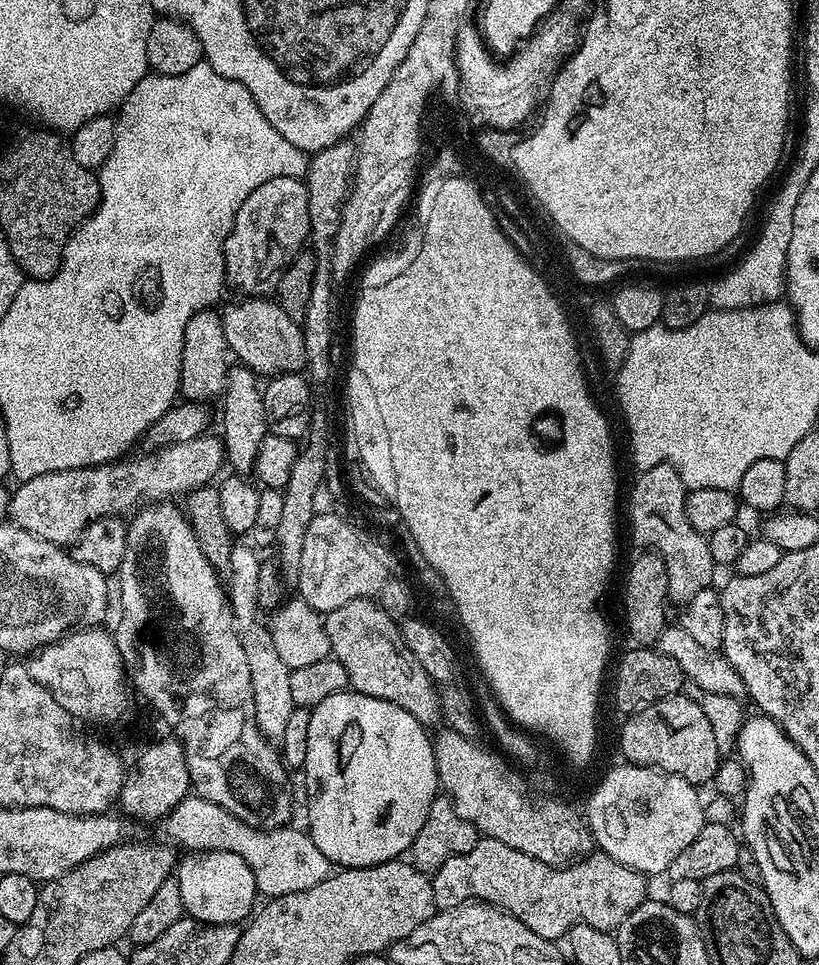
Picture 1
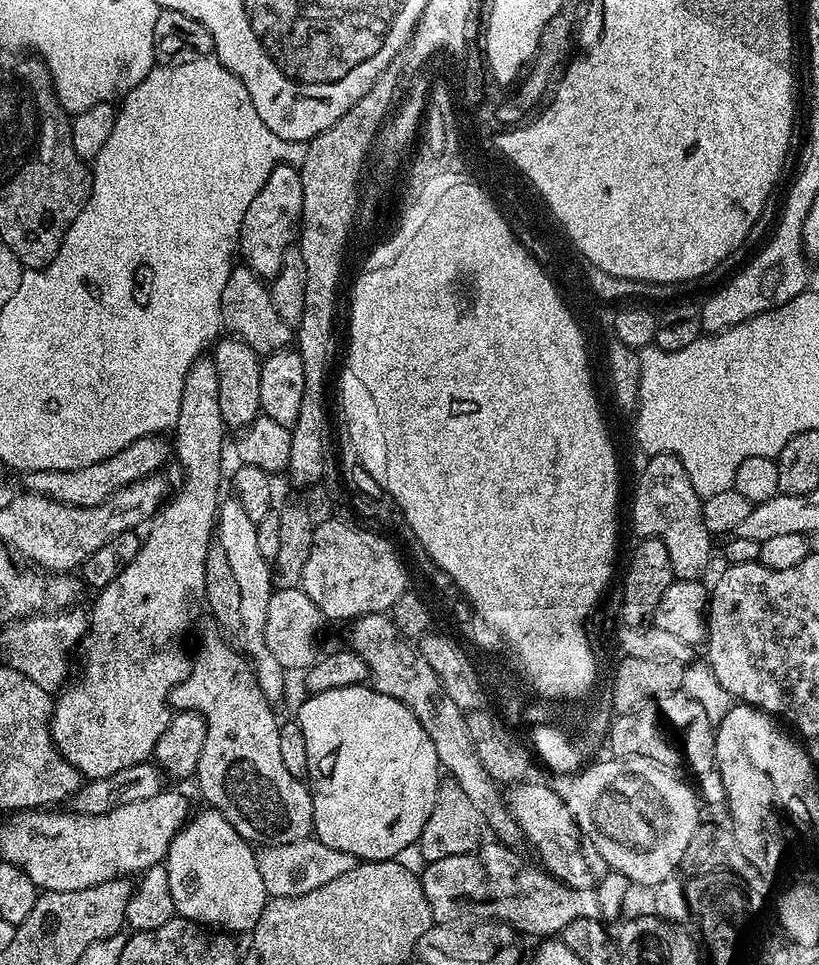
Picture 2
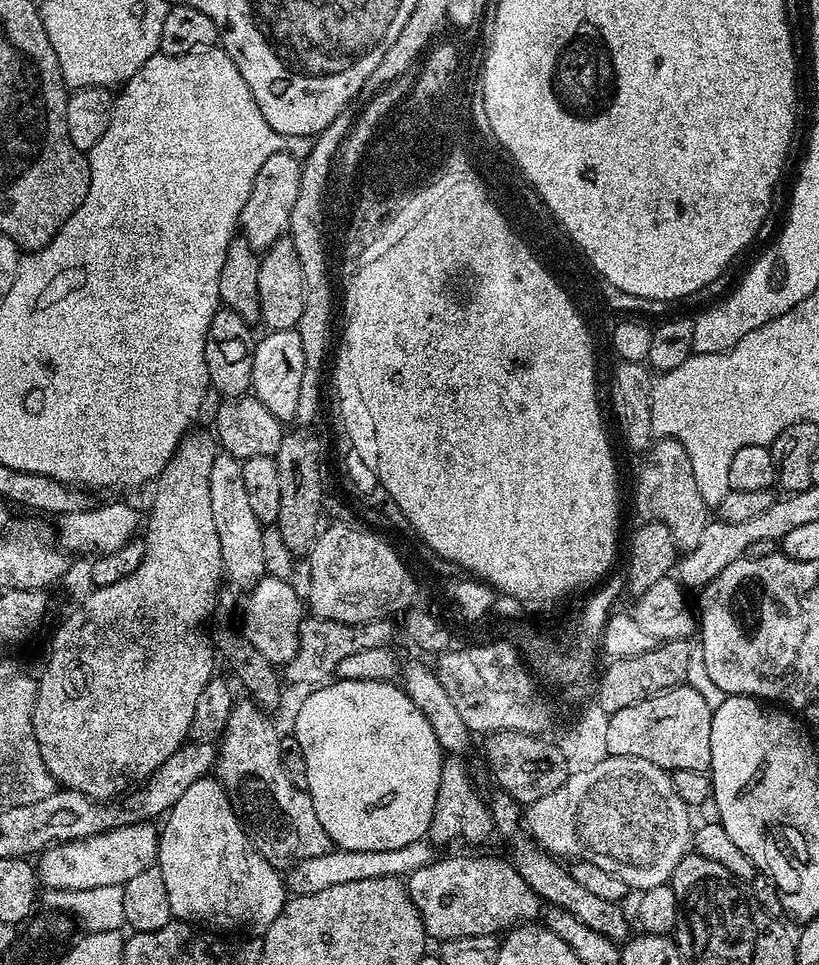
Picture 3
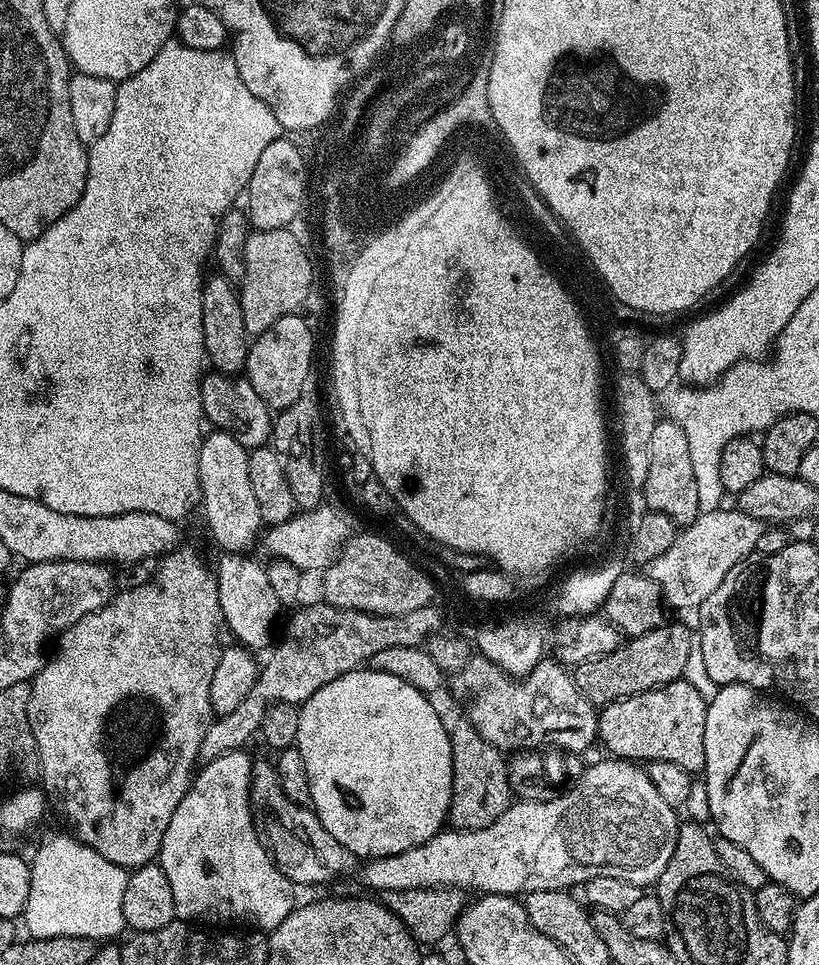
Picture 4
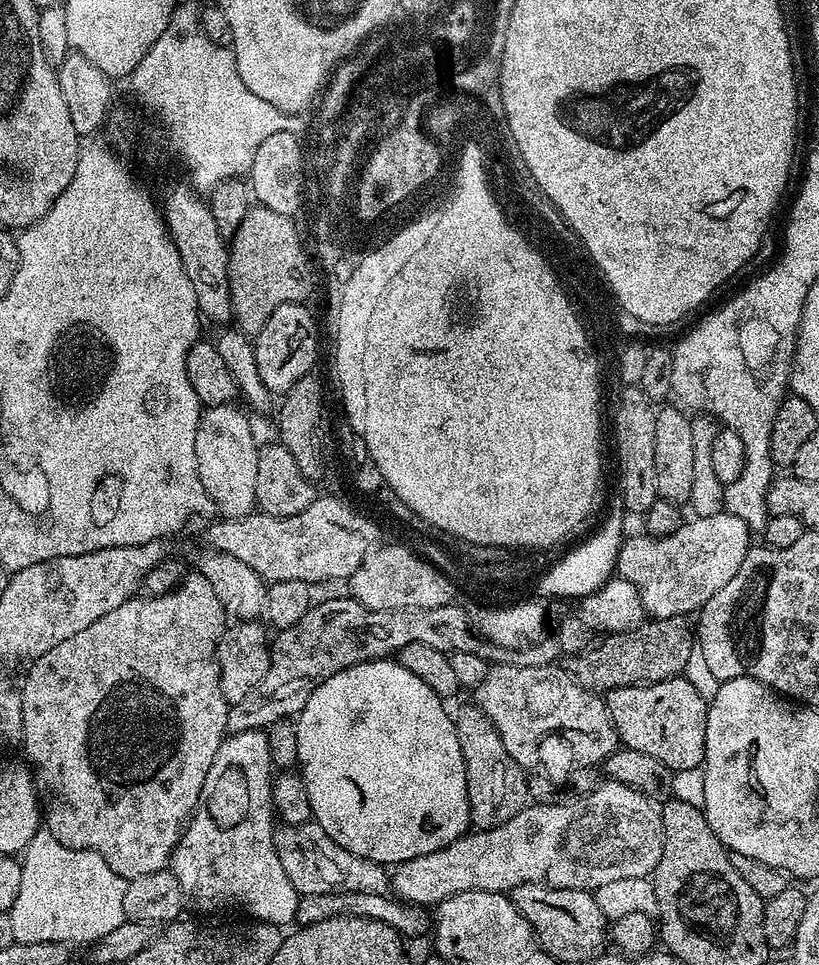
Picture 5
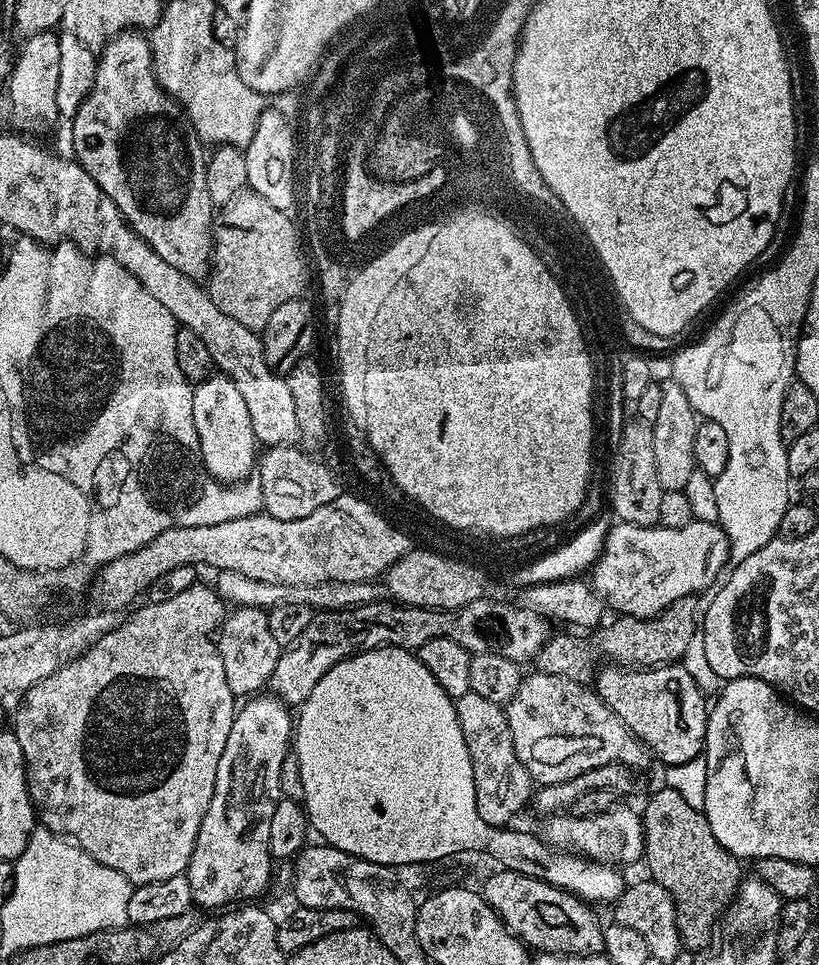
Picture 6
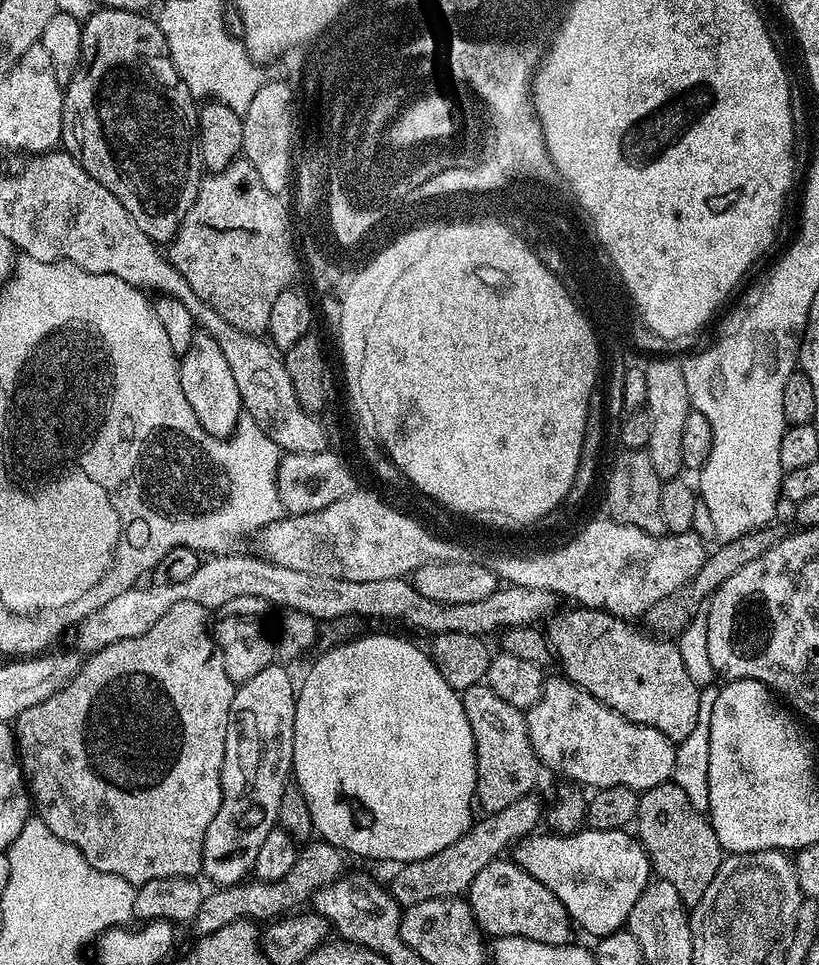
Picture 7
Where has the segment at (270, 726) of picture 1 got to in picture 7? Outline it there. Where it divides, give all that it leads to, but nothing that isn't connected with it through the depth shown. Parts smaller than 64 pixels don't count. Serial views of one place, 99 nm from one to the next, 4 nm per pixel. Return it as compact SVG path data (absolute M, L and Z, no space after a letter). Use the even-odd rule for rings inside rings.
M197 331L190 350L179 361L179 365L182 394L186 394L190 410L194 410L194 418L202 422L202 430L217 438L231 437L231 432L240 424L240 416L242 420L242 405L234 374L226 363L226 354L222 354L222 346L218 346L209 332Z

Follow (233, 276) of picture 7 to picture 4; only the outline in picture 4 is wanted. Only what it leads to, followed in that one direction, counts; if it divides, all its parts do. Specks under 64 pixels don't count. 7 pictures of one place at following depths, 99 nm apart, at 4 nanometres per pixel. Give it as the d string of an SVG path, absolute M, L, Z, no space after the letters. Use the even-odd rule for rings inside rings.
M286 228L274 230L252 230L246 238L246 250L244 251L244 274L238 281L238 295L242 306L242 322L246 322L246 330L249 337L261 336L278 318L286 318L292 308L304 298L308 288L308 263L300 252L292 236L286 235Z

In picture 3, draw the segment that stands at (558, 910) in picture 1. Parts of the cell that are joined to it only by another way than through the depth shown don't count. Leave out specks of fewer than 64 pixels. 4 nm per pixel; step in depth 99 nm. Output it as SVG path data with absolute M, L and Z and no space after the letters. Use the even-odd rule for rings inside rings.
M448 856L445 860L433 859L432 863L414 870L406 877L410 902L418 910L424 931L433 941L443 942L463 936L496 936L505 930L535 921L542 912L542 901L518 874L507 859L491 860L488 856Z

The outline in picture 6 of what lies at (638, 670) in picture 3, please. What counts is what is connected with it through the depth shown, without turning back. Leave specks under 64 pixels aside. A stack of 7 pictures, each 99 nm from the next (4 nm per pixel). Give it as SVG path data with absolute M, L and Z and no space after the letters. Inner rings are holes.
M701 595L687 596L678 598L678 602L670 602L666 610L650 618L620 616L613 624L597 626L587 634L549 635L548 641L536 655L535 671L554 674L558 678L570 678L570 682L591 685L598 669L605 662L612 666L630 662L634 668L660 668L664 664L683 661L686 646L690 646L690 638L694 638L698 630L698 611L703 602Z

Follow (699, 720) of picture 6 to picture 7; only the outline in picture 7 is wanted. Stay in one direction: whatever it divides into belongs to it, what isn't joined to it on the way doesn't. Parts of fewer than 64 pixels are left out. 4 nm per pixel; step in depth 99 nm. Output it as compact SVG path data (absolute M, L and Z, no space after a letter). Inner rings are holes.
M572 606L569 609L569 612L557 611L546 624L549 645L554 649L555 659L557 656L564 667L563 675L630 723L657 728L665 738L673 742L684 740L694 729L702 696L698 685L692 681L690 674L686 674L679 647L647 631L639 632L632 625L635 623L625 617L611 616L597 608Z

